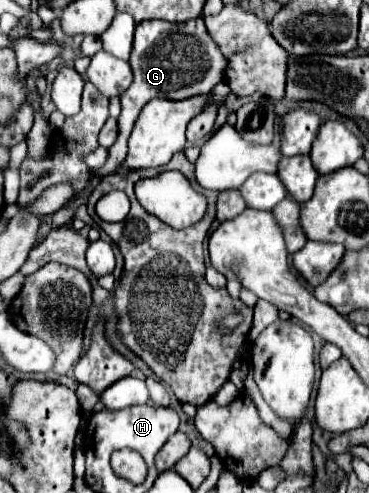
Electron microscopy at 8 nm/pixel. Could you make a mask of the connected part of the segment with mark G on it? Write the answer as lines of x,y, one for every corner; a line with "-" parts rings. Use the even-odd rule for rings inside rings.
194,18
182,24
166,20
146,20
136,26
130,66
134,72
134,82
120,96
122,114
118,118
118,128
120,128
118,142
110,148
110,158
106,166
96,172
96,176
110,174
126,158
128,136
146,102
150,102
152,98
186,100
198,94
208,94
218,82
222,82
222,70
226,70
226,58
222,58
222,52
218,50
208,30
204,28
202,18

